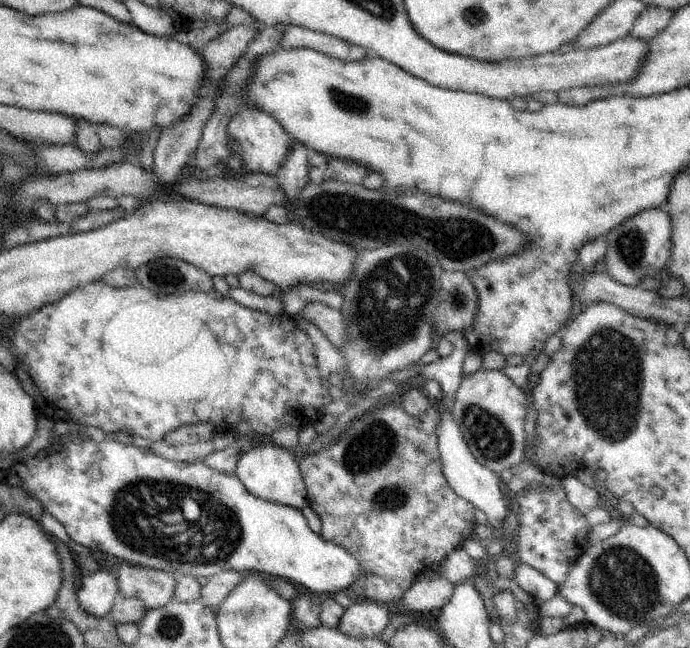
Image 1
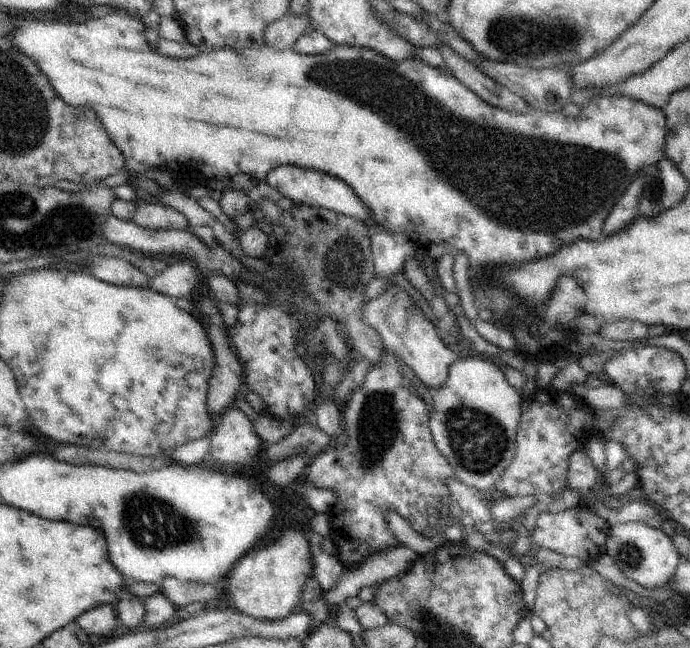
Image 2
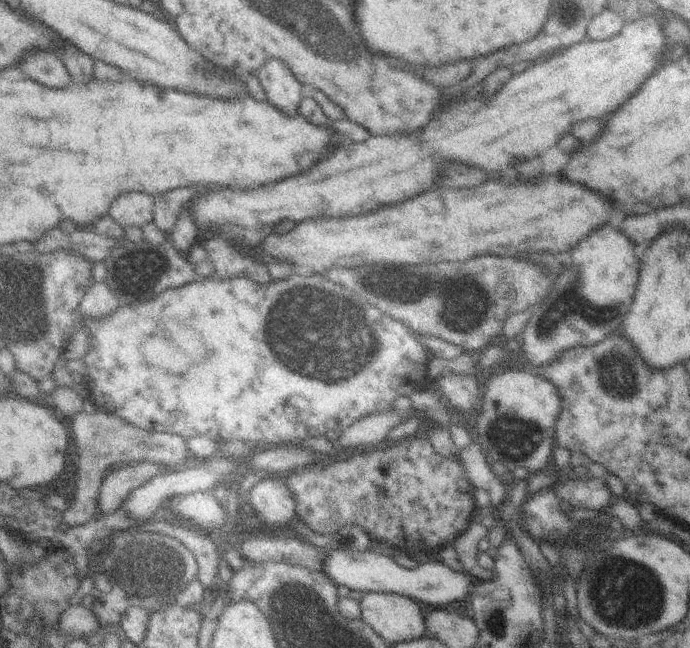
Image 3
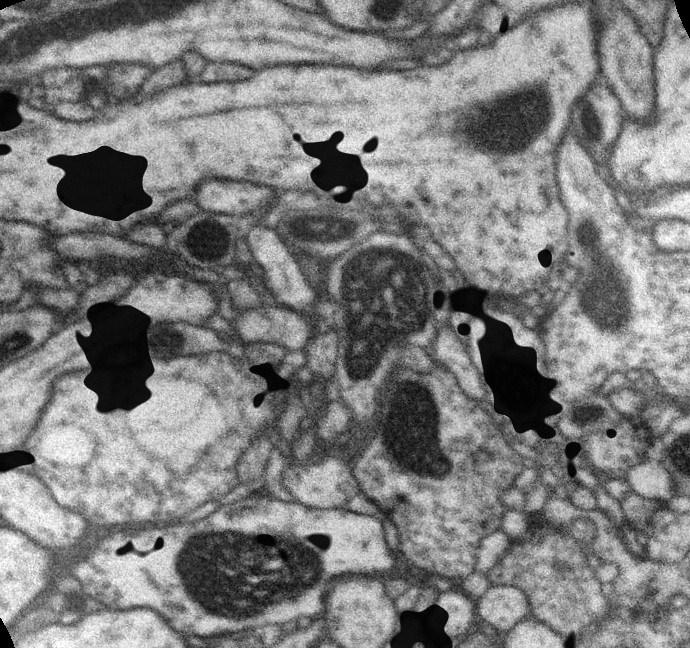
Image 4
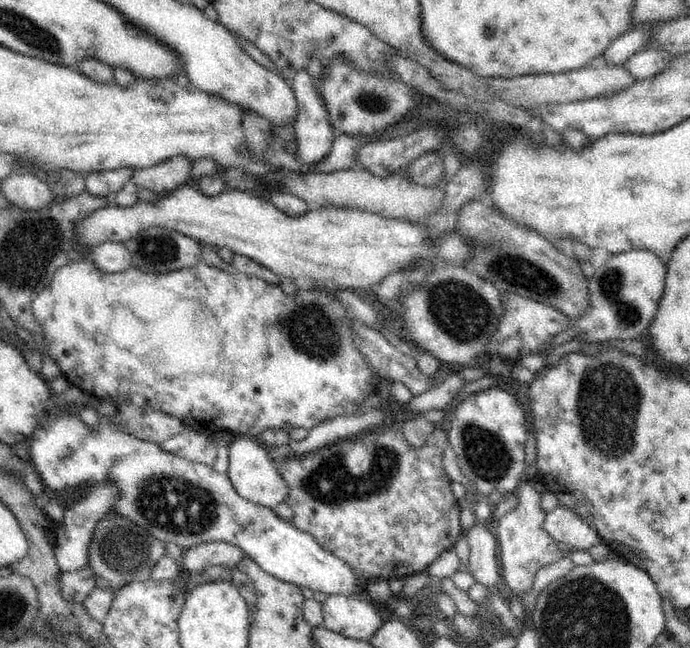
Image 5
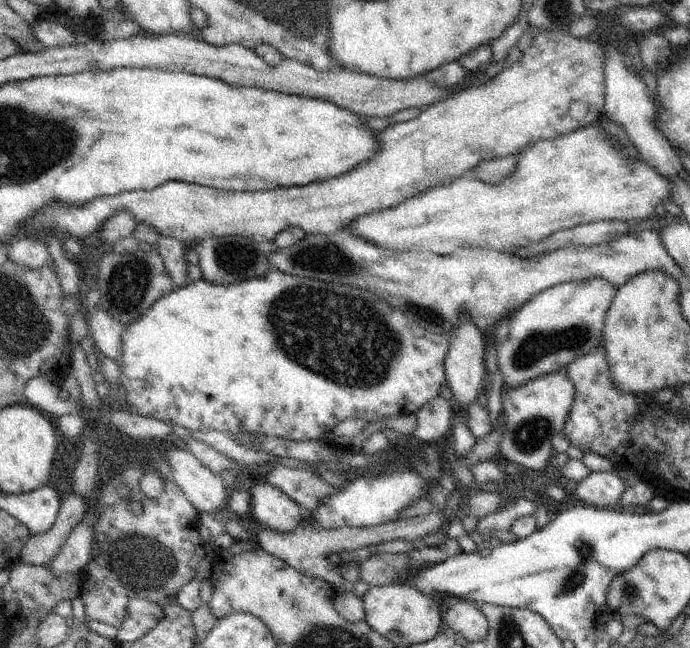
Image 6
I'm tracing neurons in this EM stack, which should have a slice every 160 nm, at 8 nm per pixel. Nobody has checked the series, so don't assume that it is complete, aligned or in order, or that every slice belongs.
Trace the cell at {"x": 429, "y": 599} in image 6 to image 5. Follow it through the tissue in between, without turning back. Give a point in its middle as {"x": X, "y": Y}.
{"x": 354, "y": 618}

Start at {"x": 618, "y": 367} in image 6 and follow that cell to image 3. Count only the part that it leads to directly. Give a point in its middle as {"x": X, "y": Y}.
{"x": 664, "y": 324}

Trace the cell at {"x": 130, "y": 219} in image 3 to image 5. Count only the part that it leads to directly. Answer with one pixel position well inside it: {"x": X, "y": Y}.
{"x": 167, "y": 177}

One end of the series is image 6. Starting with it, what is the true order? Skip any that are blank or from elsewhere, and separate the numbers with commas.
6, 3, 5, 1, 4, 2

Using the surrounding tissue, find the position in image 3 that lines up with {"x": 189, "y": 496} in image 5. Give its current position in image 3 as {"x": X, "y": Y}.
{"x": 210, "y": 513}

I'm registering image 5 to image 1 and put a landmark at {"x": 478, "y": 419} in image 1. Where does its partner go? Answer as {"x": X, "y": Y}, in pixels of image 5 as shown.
{"x": 466, "y": 434}

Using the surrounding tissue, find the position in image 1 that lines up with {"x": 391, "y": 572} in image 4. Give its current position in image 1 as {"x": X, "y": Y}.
{"x": 304, "y": 573}

